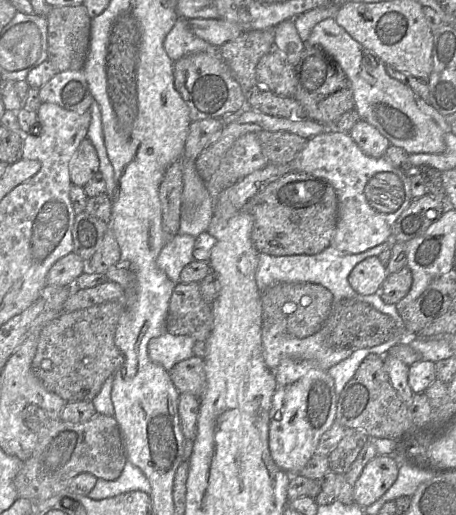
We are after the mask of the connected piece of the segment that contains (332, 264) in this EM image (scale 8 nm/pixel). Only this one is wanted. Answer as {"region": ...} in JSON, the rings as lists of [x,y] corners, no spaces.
{"region":[[[388,240],[367,251],[358,254],[345,254],[332,246],[327,247],[322,252],[315,255],[288,255],[288,256],[272,256],[263,253],[258,255],[258,266],[255,274],[255,281],[259,290],[264,291],[266,288],[278,283],[315,283],[324,286],[333,294],[335,303],[346,299],[357,299],[365,302],[381,313],[389,315],[397,324],[396,334],[383,344],[371,347],[371,353],[384,356],[388,350],[401,343],[412,335],[408,335],[403,320],[396,309],[395,304],[385,303],[378,293],[372,295],[361,295],[353,290],[348,281],[348,276],[353,268],[364,259],[372,256],[378,256],[382,251],[391,248],[393,240]]]}

